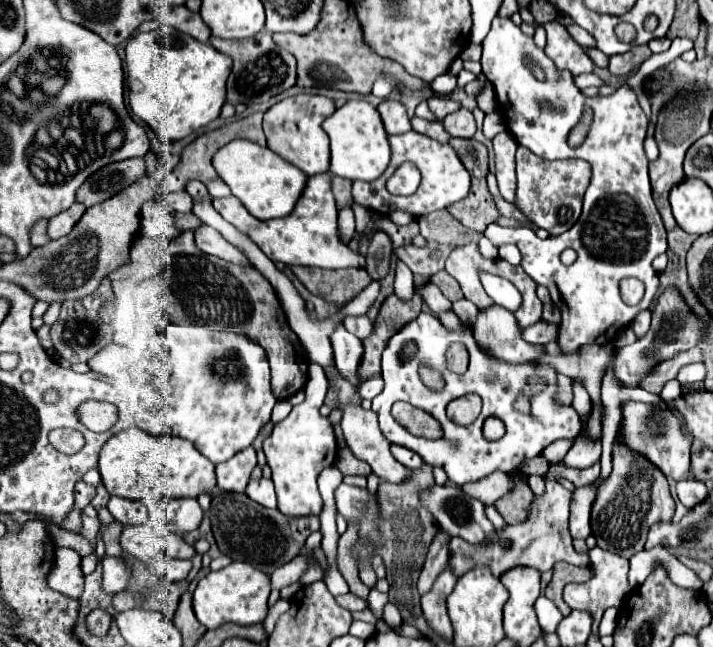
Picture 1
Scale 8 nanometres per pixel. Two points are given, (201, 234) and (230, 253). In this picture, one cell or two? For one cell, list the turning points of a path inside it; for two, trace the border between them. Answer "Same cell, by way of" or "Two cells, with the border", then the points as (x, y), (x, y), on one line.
Same cell, by way of (216, 243)

